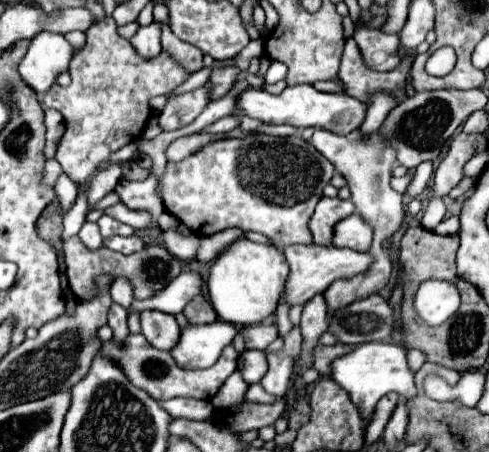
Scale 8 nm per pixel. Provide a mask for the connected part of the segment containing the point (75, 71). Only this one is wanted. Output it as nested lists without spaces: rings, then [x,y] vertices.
[[[105,16],[87,30],[87,44],[71,62],[71,84],[65,88],[55,84],[45,94],[45,106],[59,110],[65,118],[65,134],[57,144],[55,158],[75,184],[81,186],[91,180],[89,206],[95,206],[105,194],[113,192],[121,180],[119,164],[111,164],[105,170],[99,170],[99,164],[141,134],[151,114],[149,100],[153,96],[167,96],[187,78],[189,74],[183,66],[179,68],[165,50],[159,58],[139,58],[131,42],[117,34],[111,16]]]

